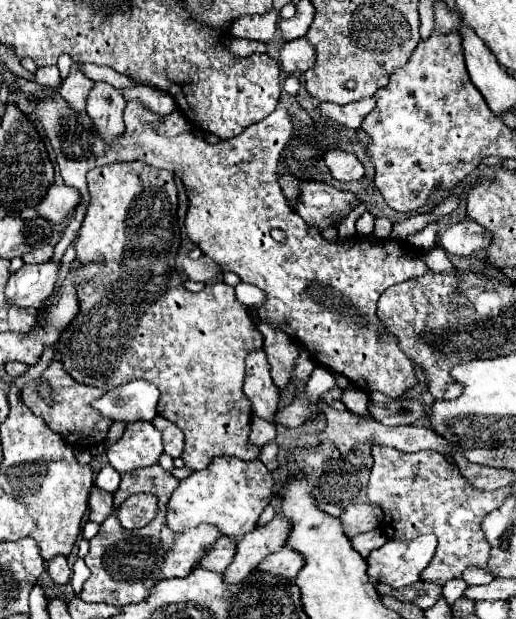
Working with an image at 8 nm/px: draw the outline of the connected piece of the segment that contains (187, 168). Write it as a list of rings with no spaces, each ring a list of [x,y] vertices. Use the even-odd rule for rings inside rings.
[[[55,85],[55,87],[57,87],[57,89],[53,91],[51,97],[43,97],[43,99],[33,101],[33,105],[31,105],[31,115],[35,115],[35,119],[41,123],[41,127],[45,129],[47,139],[51,141],[51,145],[53,145],[53,149],[55,149],[57,163],[59,163],[61,177],[63,177],[65,185],[71,185],[71,187],[77,187],[77,189],[81,189],[81,191],[87,191],[87,181],[85,181],[87,171],[91,171],[93,167],[99,167],[99,165],[121,163],[121,161],[135,161],[135,159],[141,159],[141,161],[145,161],[147,165],[153,165],[153,167],[159,167],[159,169],[175,171],[175,175],[185,183],[185,189],[187,189],[187,195],[189,195],[189,211],[187,211],[187,219],[185,219],[187,237],[203,251],[203,255],[211,257],[211,259],[221,267],[221,271],[233,271],[233,273],[237,273],[237,275],[241,277],[241,281],[251,283],[251,285],[255,285],[255,287],[259,287],[259,289],[265,291],[265,301],[257,307],[257,313],[259,313],[259,319],[261,319],[261,321],[273,323],[275,327],[279,327],[281,331],[285,331],[289,337],[293,337],[293,341],[297,341],[305,351],[309,351],[311,359],[317,361],[317,365],[321,365],[321,367],[325,367],[325,369],[329,369],[329,371],[335,371],[335,373],[345,375],[345,377],[353,383],[353,387],[357,387],[357,389],[361,389],[361,391],[365,391],[365,393],[381,391],[385,397],[399,399],[405,391],[409,391],[411,387],[415,387],[415,385],[419,383],[413,361],[409,361],[409,357],[405,357],[405,353],[401,353],[401,349],[397,347],[397,337],[393,337],[393,335],[389,333],[389,329],[385,329],[383,321],[377,317],[375,311],[377,311],[377,299],[379,299],[379,295],[381,295],[387,287],[391,287],[391,285],[395,285],[395,283],[401,283],[401,281],[407,281],[407,279],[413,279],[413,277],[421,277],[421,275],[425,275],[425,273],[429,271],[429,267],[427,267],[425,261],[421,259],[421,253],[417,253],[409,243],[403,243],[403,241],[393,241],[393,239],[369,239],[369,241],[367,241],[365,237],[359,239],[357,235],[355,235],[355,237],[349,237],[349,239],[339,239],[337,243],[335,243],[335,241],[327,241],[317,229],[309,227],[303,217],[299,217],[297,213],[293,213],[293,211],[289,209],[289,205],[287,205],[283,193],[281,193],[281,187],[277,185],[277,175],[275,175],[275,167],[277,167],[279,155],[281,155],[283,147],[285,147],[285,143],[291,139],[291,115],[287,113],[285,107],[279,105],[269,117],[265,117],[263,121],[259,121],[259,123],[247,127],[241,135],[237,135],[237,137],[233,137],[233,139],[219,141],[219,145],[209,145],[205,139],[195,137],[195,135],[189,133],[189,131],[179,133],[177,137],[165,137],[165,135],[157,133],[157,129],[153,129],[153,125],[157,125],[157,121],[161,121],[163,115],[153,113],[153,111],[147,109],[141,101],[133,99],[133,101],[127,101],[127,109],[124,109],[123,112],[125,133],[123,133],[121,137],[117,137],[117,141],[105,141],[105,139],[97,133],[97,129],[93,129],[93,127],[89,127],[89,129],[85,129],[85,131],[75,131],[75,129],[77,129],[77,123],[73,123],[73,125],[71,125],[71,131],[65,131],[65,117],[71,113],[71,109],[69,109],[69,105],[65,105],[65,99],[63,99],[61,93],[59,93],[59,85]],[[271,227],[281,227],[281,229],[285,231],[285,235],[287,235],[287,237],[285,237],[285,243],[277,243],[277,241],[269,235],[269,233],[271,233]]]

